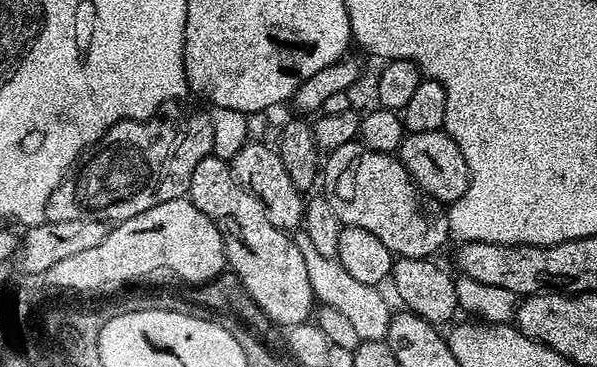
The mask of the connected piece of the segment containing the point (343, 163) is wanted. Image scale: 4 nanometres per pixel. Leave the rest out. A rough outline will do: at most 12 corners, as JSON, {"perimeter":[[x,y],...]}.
{"perimeter":[[360,140],[325,155],[343,226],[397,257],[433,259],[447,207],[397,156]]}

